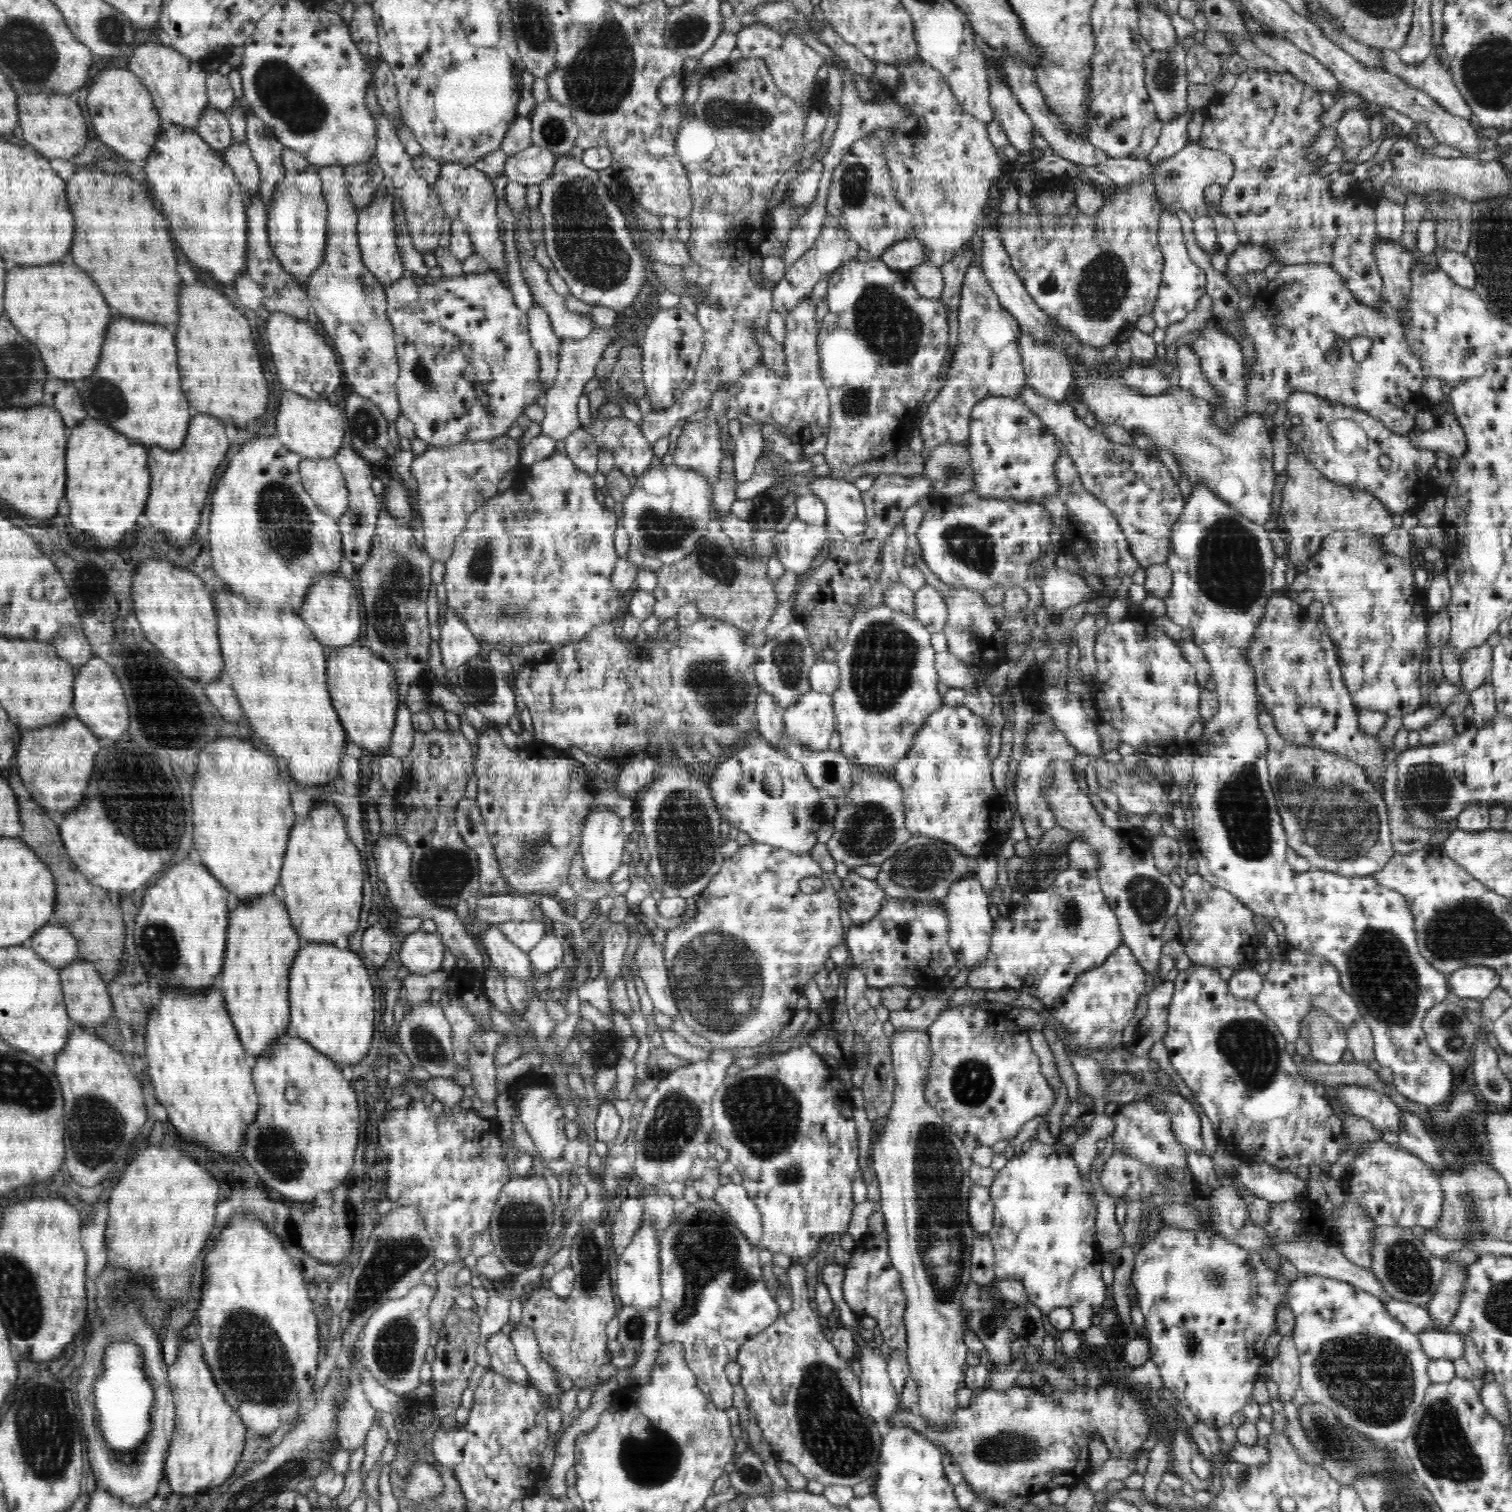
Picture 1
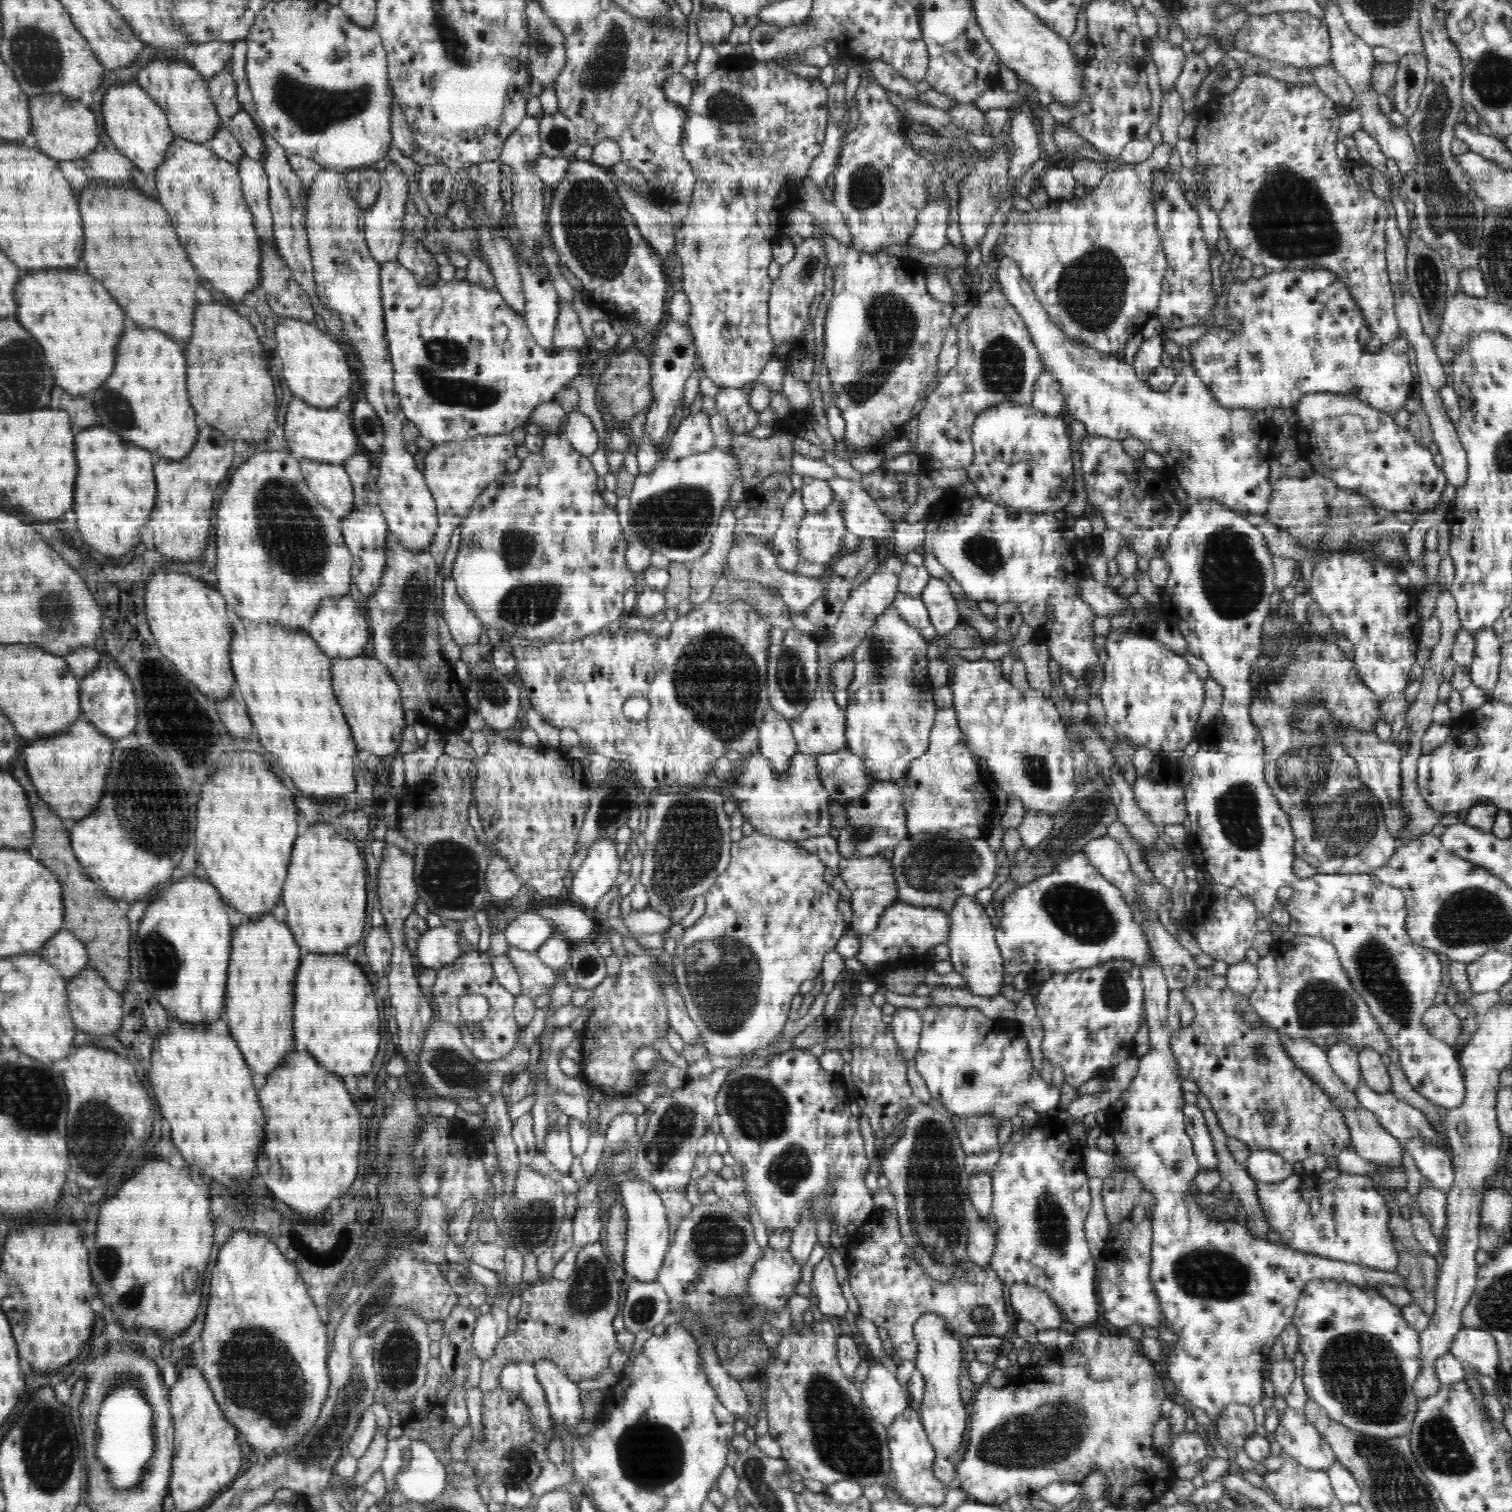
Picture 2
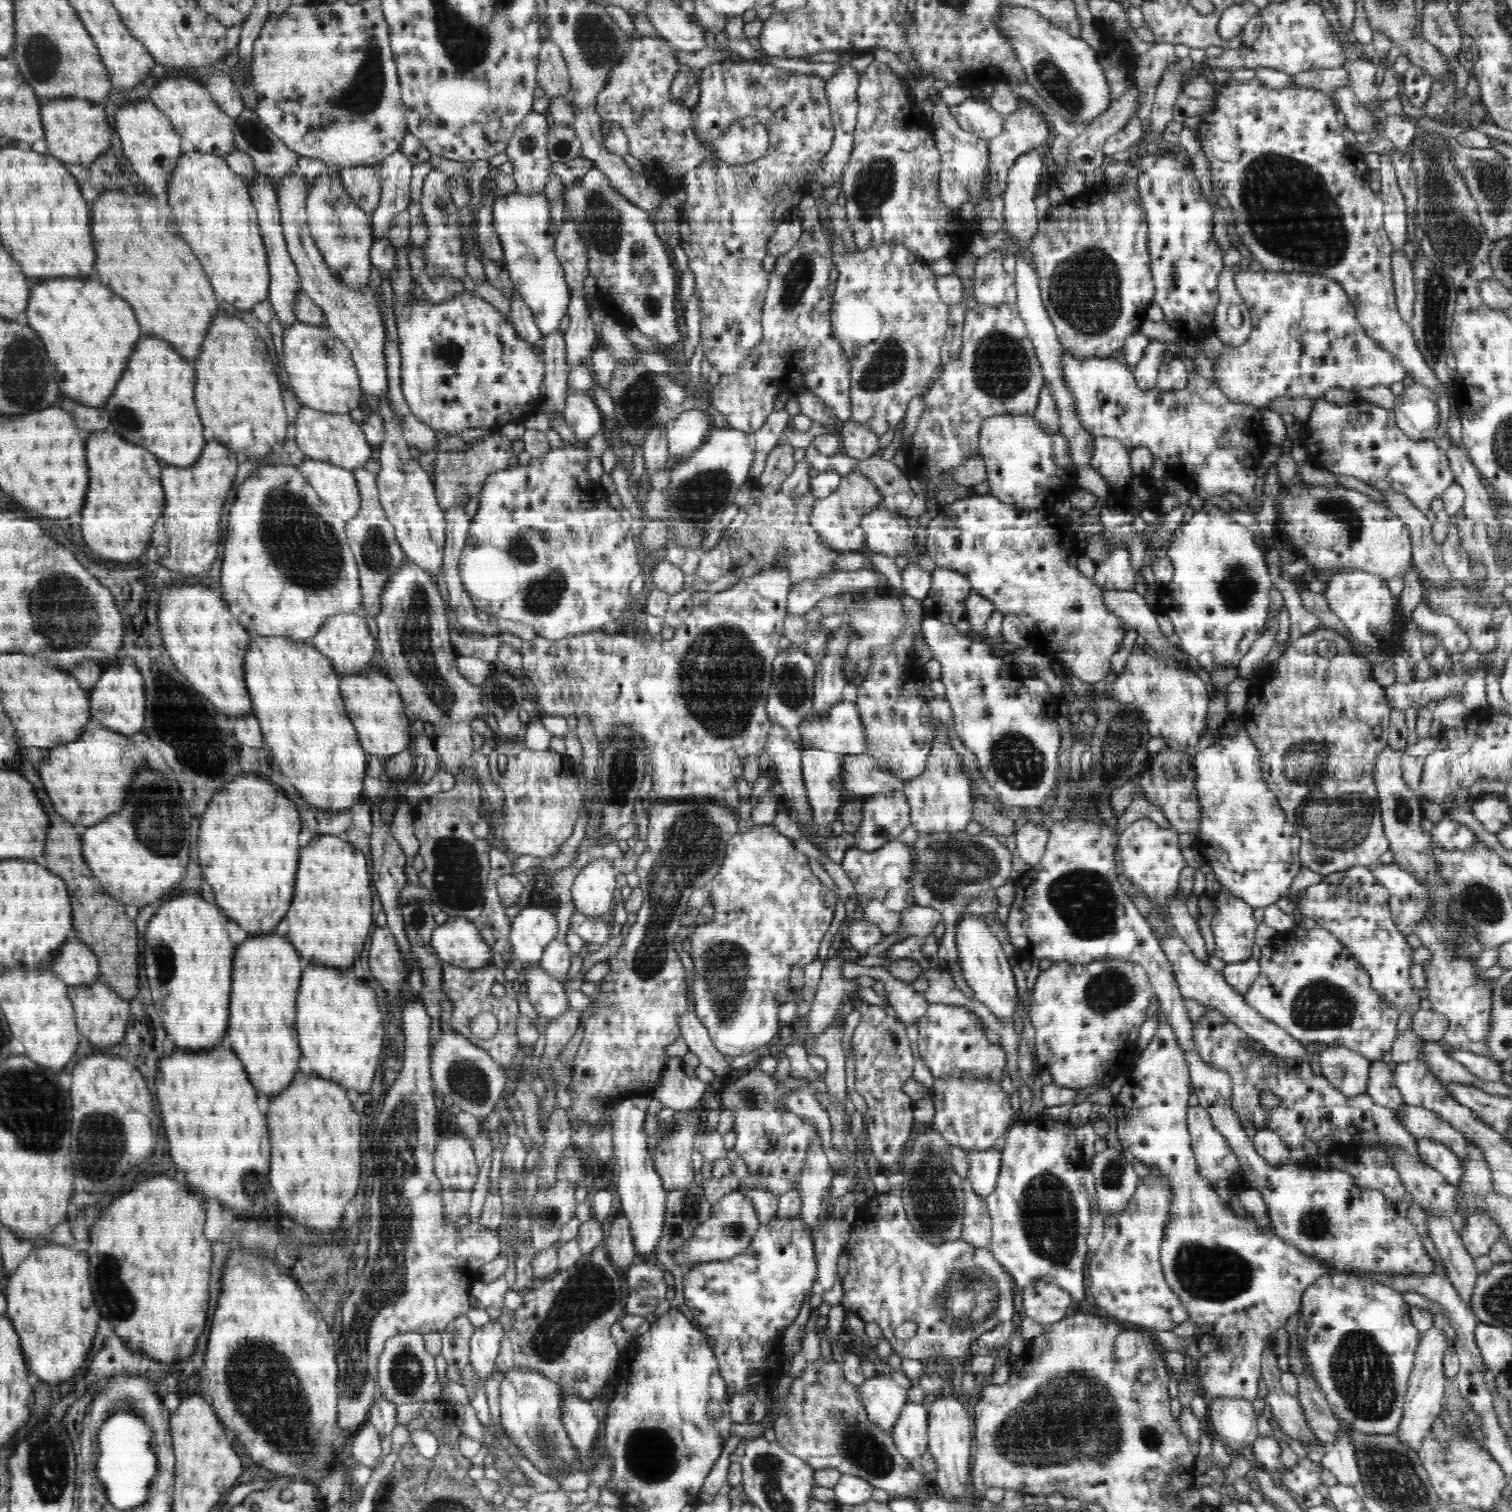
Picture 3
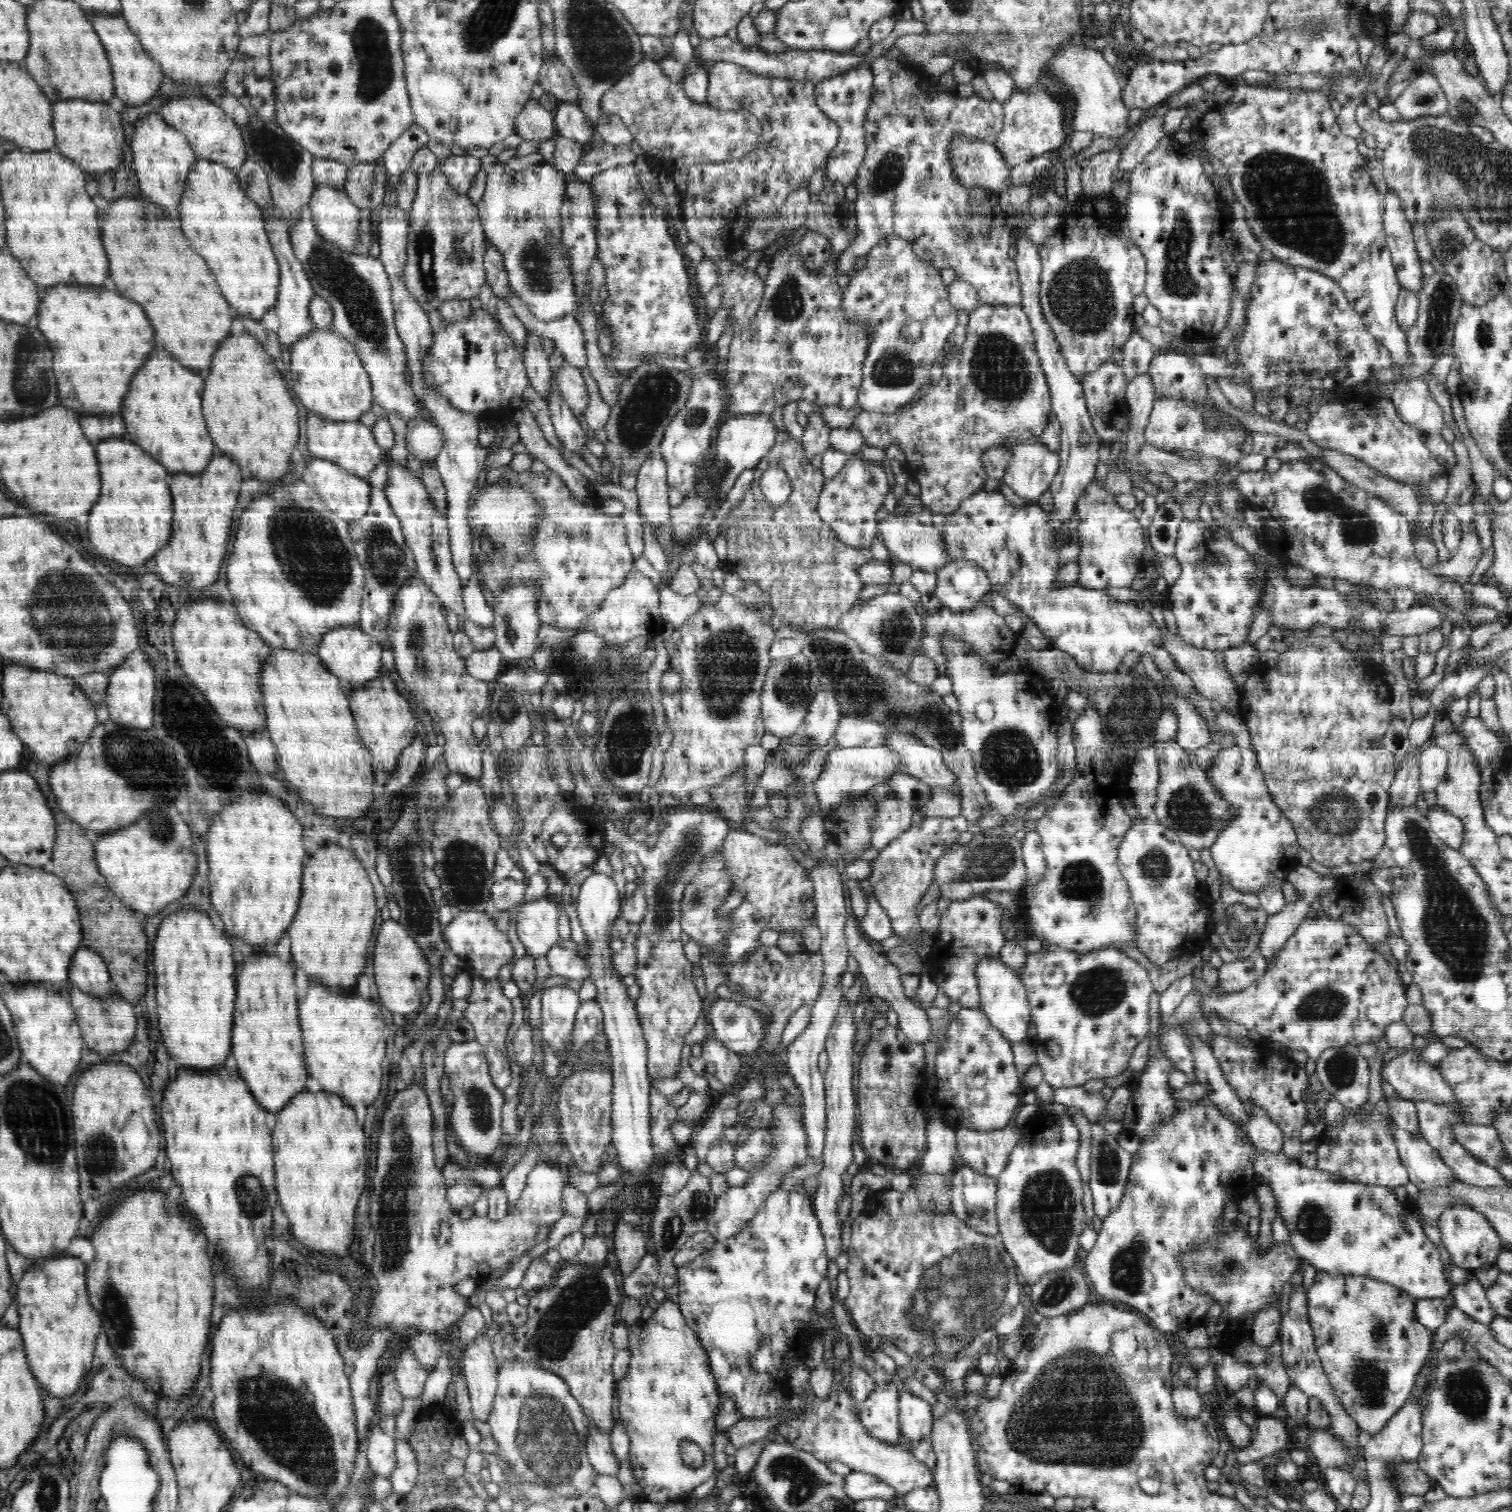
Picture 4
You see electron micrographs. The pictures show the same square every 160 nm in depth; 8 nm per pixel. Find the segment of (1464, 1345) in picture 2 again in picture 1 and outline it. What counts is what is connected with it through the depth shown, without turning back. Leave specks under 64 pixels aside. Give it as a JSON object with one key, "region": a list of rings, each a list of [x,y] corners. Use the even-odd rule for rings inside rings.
{"region":[[[1424,1330],[1418,1334],[1422,1350],[1428,1358],[1449,1358],[1456,1360],[1463,1357],[1464,1341],[1454,1331]]]}

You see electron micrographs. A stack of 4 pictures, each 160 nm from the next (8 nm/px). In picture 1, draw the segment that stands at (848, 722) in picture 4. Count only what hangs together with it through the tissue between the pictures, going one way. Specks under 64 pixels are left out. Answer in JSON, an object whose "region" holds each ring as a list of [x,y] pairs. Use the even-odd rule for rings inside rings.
{"region":[[[808,690],[783,714],[785,734],[814,751],[828,750],[836,730],[831,695]]]}

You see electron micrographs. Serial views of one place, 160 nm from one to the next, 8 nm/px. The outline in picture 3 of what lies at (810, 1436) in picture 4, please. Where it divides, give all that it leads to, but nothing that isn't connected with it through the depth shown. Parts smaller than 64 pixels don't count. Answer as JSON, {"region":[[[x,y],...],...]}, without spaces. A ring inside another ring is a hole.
{"region":[[[819,1357],[808,1364],[798,1378],[788,1389],[785,1396],[783,1411],[773,1422],[776,1432],[776,1442],[790,1453],[800,1459],[814,1471],[824,1469],[836,1469],[842,1475],[853,1475],[866,1480],[872,1487],[886,1490],[895,1494],[895,1497],[904,1497],[908,1492],[914,1492],[919,1487],[925,1486],[924,1474],[917,1466],[912,1466],[896,1449],[891,1433],[872,1424],[868,1419],[858,1386],[845,1379],[843,1368],[840,1363]]]}

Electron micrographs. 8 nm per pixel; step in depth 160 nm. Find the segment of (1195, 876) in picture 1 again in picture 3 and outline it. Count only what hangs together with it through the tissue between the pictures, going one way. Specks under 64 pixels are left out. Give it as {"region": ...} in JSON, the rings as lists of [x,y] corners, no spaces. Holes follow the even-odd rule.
{"region":[[[1221,887],[1215,898],[1216,912],[1211,922],[1216,950],[1214,957],[1226,963],[1251,959],[1256,926],[1254,907]]]}

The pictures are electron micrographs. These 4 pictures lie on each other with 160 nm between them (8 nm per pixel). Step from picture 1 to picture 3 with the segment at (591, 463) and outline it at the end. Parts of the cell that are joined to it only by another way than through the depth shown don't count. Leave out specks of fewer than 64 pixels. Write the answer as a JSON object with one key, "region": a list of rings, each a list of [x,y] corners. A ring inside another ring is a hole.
{"region":[[[591,391],[570,392],[562,415],[580,442],[588,444],[600,437],[603,415]]]}

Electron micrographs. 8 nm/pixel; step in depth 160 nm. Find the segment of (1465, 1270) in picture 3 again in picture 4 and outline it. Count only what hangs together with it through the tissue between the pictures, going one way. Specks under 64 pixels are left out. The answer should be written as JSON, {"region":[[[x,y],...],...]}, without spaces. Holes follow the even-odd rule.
{"region":[[[1472,1275],[1462,1284],[1453,1285],[1451,1289],[1452,1304],[1476,1322],[1490,1325],[1496,1316],[1486,1295],[1486,1289],[1476,1275]]]}

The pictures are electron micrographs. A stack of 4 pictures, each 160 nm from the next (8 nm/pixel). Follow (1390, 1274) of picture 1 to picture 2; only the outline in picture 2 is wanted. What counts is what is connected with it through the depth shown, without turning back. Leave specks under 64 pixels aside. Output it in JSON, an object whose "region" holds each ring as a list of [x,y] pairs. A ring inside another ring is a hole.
{"region":[[[1400,1212],[1390,1215],[1390,1234],[1392,1244],[1398,1253],[1398,1266],[1395,1268],[1403,1278],[1403,1287],[1412,1295],[1413,1302],[1424,1309],[1428,1316],[1432,1316],[1435,1309],[1435,1290],[1437,1287],[1436,1258],[1430,1256],[1414,1236],[1411,1220],[1403,1220]]]}

